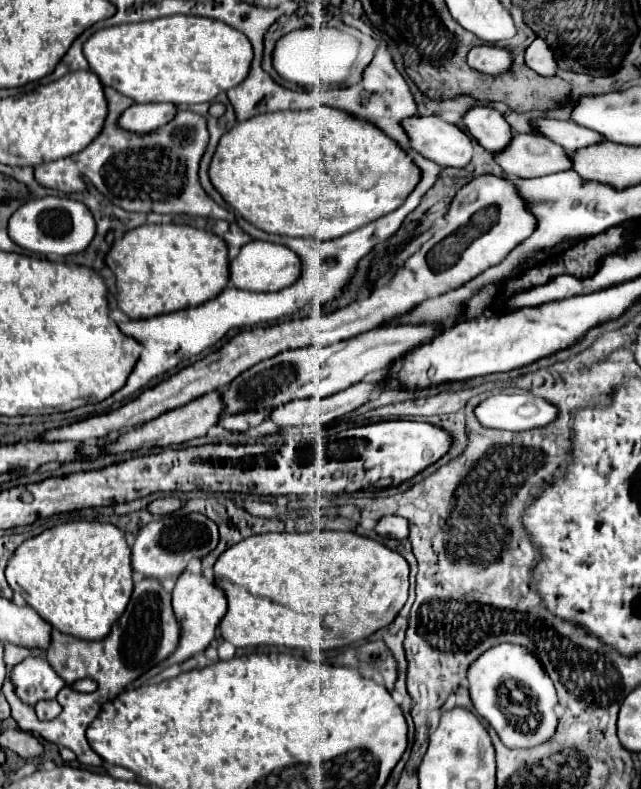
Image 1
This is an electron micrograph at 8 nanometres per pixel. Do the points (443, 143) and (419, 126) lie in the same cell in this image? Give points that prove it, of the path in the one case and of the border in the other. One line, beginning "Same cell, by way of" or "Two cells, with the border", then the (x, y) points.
Same cell, by way of (432, 134)

